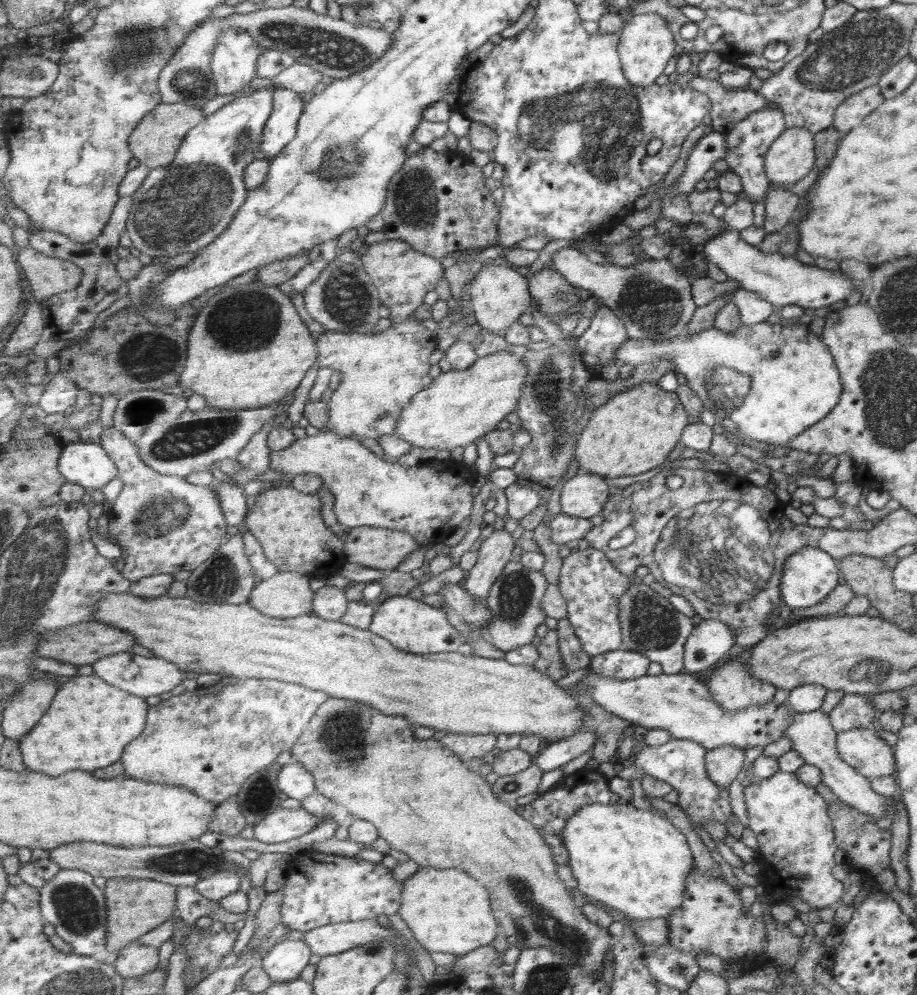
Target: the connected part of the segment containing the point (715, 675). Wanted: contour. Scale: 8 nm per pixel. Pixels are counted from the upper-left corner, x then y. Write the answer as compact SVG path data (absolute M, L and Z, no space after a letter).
M736 659L714 666L707 685L712 699L727 712L768 703L776 689L754 677L749 666Z

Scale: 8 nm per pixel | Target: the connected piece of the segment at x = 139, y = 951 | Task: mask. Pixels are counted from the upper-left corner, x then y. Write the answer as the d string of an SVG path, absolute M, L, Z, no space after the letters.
M133 941L118 951L113 965L126 979L145 976L159 967L159 951Z

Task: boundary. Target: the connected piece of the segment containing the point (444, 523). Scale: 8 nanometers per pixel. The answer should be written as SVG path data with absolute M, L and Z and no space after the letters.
M320 430L319 434L298 438L285 450L272 450L270 468L293 475L312 473L322 478L334 497L338 522L356 527L389 528L408 532L426 548L441 544L473 512L471 488L480 483L467 464L448 460L430 461L406 467L386 462L368 445L353 437Z

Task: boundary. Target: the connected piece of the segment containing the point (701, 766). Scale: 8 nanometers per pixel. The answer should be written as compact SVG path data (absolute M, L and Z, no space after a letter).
M673 739L662 746L645 746L634 756L633 765L641 768L645 775L671 784L679 795L677 805L690 816L694 824L701 826L705 820L717 820L725 824L732 815L728 790L715 786L709 780L706 769L707 755L708 749L696 741Z

